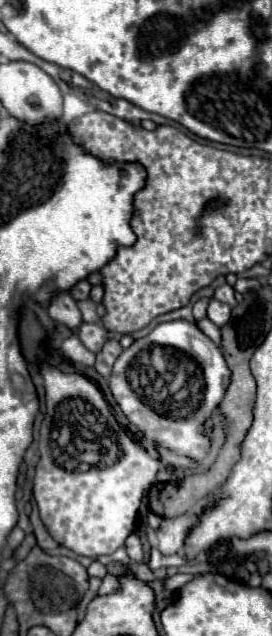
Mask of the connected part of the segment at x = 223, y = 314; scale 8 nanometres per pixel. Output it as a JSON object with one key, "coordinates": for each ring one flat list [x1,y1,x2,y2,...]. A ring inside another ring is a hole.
{"coordinates":[[210,299,210,305,208,305,208,319,210,321,214,321,218,327,222,327,230,321,230,315,232,315,232,309,226,303]]}

